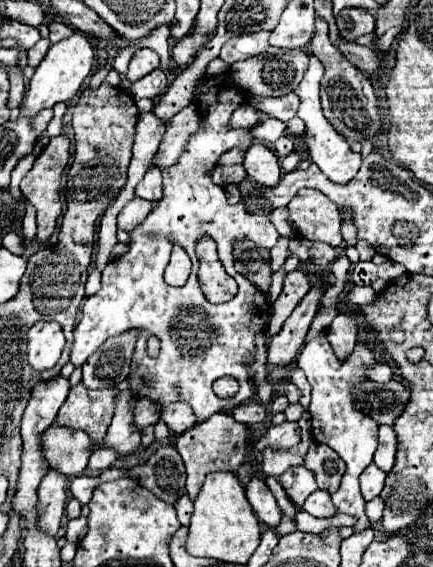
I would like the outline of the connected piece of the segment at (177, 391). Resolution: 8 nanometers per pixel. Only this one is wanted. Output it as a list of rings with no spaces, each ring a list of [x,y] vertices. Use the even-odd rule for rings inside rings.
[[[228,73],[200,81],[196,87],[196,103],[202,115],[200,129],[188,139],[182,157],[174,165],[162,169],[164,197],[158,201],[158,207],[144,219],[144,223],[140,223],[130,233],[130,251],[106,265],[102,273],[102,289],[86,299],[70,355],[74,365],[82,365],[100,347],[100,343],[106,341],[106,337],[124,333],[130,327],[140,329],[142,333],[138,335],[132,371],[128,377],[130,391],[136,397],[148,397],[158,405],[186,401],[194,409],[198,421],[206,421],[218,411],[232,411],[236,405],[242,405],[252,397],[252,385],[248,379],[250,365],[244,365],[242,359],[248,353],[256,355],[254,337],[262,333],[268,321],[266,295],[260,293],[246,277],[234,271],[232,243],[234,239],[246,237],[264,247],[274,247],[276,239],[280,237],[266,215],[248,213],[244,203],[228,205],[224,189],[214,185],[210,175],[206,175],[218,165],[222,153],[234,147],[246,151],[252,145],[248,131],[228,127],[230,115],[246,101],[244,97],[246,95],[230,81]],[[204,229],[228,229],[230,277],[238,283],[238,293],[222,305],[212,305],[206,301],[196,277],[198,259],[194,247],[196,239],[204,235]],[[170,237],[174,237],[192,259],[192,275],[184,287],[170,287],[164,283],[164,269],[172,251]],[[190,311],[230,311],[230,325],[224,317],[224,331],[200,325],[196,325],[196,329],[182,329],[182,319],[194,319],[190,317]],[[148,335],[156,335],[160,339],[158,357],[150,357],[146,353]],[[220,377],[234,377],[240,385],[240,393],[230,399],[220,399],[212,391],[212,383]]]

